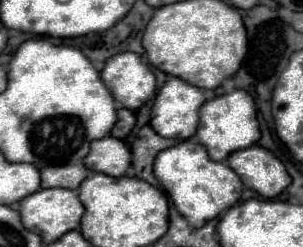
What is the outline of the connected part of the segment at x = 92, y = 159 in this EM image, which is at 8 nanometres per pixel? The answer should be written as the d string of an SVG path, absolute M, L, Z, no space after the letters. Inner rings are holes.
M105 136L101 140L93 140L85 164L93 172L103 172L107 176L123 176L131 164L131 152L123 140Z

